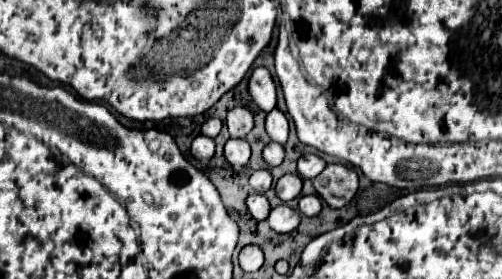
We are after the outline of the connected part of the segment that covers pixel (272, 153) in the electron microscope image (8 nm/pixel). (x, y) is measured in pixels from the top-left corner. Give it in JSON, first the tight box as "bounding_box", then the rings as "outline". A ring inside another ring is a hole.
{"bounding_box":[262,143,284,167],"outline":[[[268,143],[266,147],[264,147],[264,151],[262,151],[262,157],[264,157],[264,161],[270,165],[270,167],[276,167],[276,165],[280,165],[282,163],[282,159],[284,159],[284,147],[280,145],[280,143]]]}

